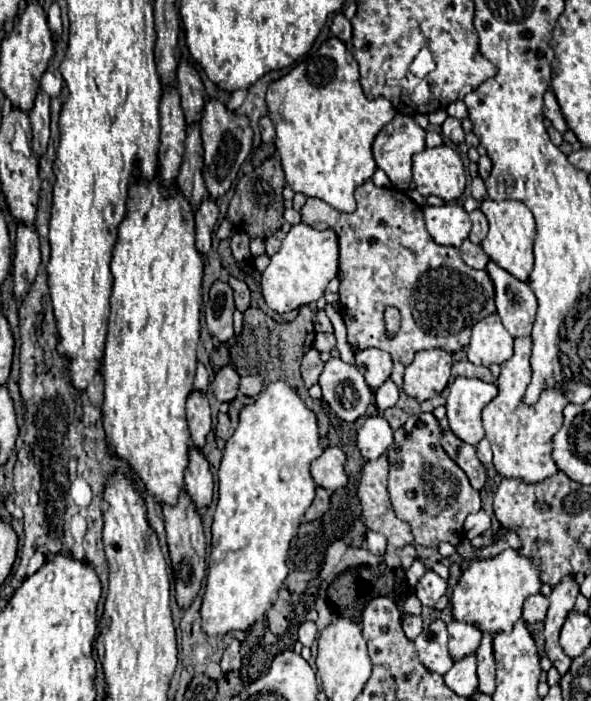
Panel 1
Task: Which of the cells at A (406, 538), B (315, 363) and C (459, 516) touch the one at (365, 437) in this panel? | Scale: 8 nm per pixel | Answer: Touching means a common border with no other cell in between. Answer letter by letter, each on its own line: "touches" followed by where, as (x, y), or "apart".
A: touches (375, 459)
B: apart
C: touches (392, 442)

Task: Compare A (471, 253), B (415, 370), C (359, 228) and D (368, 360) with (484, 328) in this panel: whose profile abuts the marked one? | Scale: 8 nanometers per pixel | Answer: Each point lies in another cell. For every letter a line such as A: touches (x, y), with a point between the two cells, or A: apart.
A: apart
B: apart
C: touches (476, 323)
D: apart

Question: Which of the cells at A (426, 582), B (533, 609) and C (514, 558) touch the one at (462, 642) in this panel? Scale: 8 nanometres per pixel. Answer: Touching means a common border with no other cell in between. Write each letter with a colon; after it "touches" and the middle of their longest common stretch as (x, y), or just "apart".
A: apart
B: apart
C: touches (468, 623)

